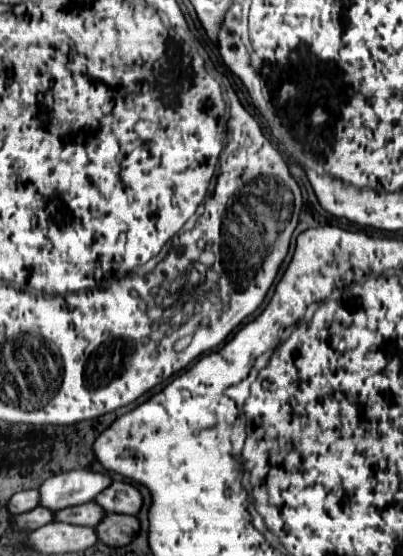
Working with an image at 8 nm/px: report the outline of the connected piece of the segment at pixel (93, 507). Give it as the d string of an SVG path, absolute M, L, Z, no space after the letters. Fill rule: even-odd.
M87 501L77 507L67 507L59 511L59 517L55 521L65 521L65 523L75 523L75 525L99 525L101 519L105 517L105 509L97 501Z

